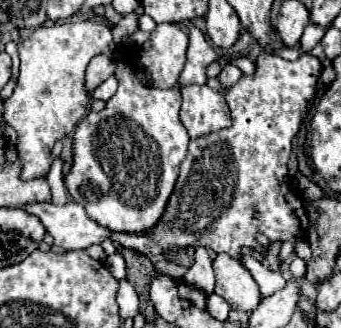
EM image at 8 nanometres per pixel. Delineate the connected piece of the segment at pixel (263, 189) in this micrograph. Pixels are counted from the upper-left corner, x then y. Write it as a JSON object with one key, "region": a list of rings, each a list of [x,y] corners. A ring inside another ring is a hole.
{"region":[[[262,52],[254,64],[254,74],[244,74],[226,92],[232,126],[190,140],[188,156],[180,164],[176,188],[168,200],[162,220],[152,232],[110,232],[88,218],[84,208],[76,202],[66,202],[62,206],[52,202],[34,202],[22,206],[22,210],[34,214],[54,238],[54,244],[62,250],[84,250],[92,244],[100,244],[104,238],[110,238],[116,244],[134,248],[146,256],[160,256],[170,248],[208,246],[214,252],[226,252],[238,258],[242,246],[262,252],[262,246],[256,242],[256,230],[262,230],[270,240],[280,242],[306,238],[306,230],[310,226],[306,212],[302,204],[288,204],[282,184],[288,174],[286,164],[292,152],[292,138],[298,134],[300,120],[314,96],[320,60],[312,54],[302,54],[298,60],[288,62]],[[254,210],[260,212],[258,220],[254,218]]]}

